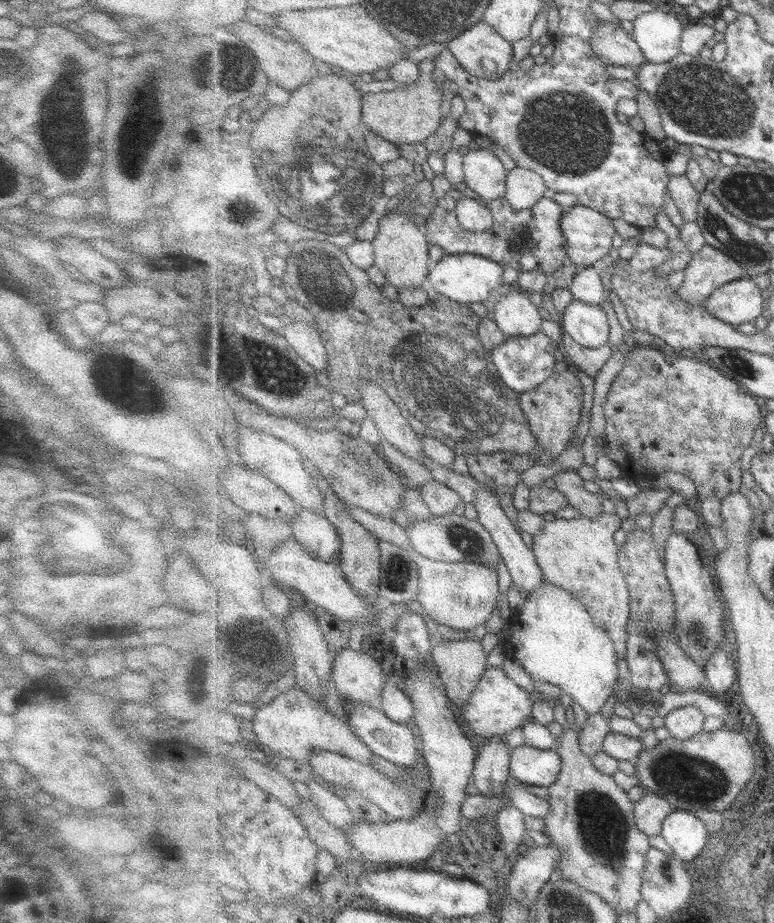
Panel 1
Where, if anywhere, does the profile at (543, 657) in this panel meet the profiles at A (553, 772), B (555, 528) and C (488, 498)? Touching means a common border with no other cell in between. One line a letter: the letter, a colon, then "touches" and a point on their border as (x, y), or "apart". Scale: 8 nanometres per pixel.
A: apart
B: touches (589, 612)
C: touches (537, 588)

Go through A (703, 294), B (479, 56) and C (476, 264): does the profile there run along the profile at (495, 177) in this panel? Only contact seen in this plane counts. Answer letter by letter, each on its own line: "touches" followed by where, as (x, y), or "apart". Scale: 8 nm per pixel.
A: apart
B: apart
C: apart

